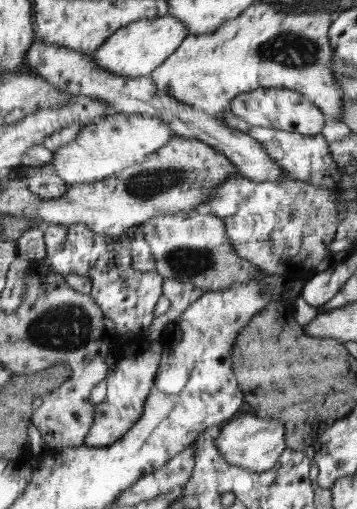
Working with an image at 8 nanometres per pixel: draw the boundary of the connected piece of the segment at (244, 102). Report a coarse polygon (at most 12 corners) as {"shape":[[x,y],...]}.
{"shape":[[284,88],[236,96],[230,110],[252,126],[315,135],[326,117]]}

